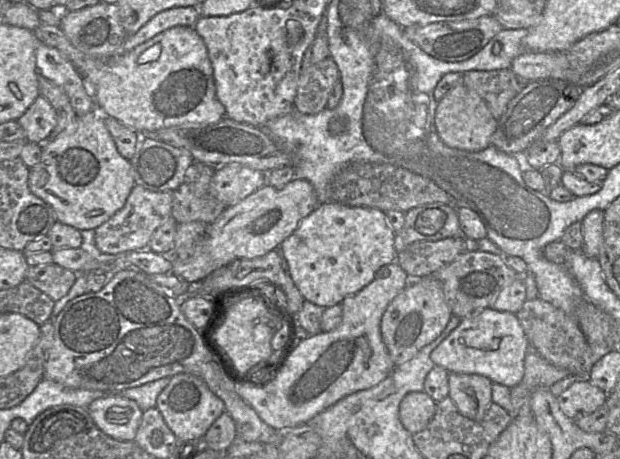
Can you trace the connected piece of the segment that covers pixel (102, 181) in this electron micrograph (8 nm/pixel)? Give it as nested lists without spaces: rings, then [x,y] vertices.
[[[97,108],[76,118],[76,121],[57,137],[44,142],[40,162],[29,168],[30,191],[52,207],[58,222],[72,226],[79,231],[95,230],[106,222],[124,206],[134,185],[131,163],[117,151],[115,142],[105,125],[104,116]]]

